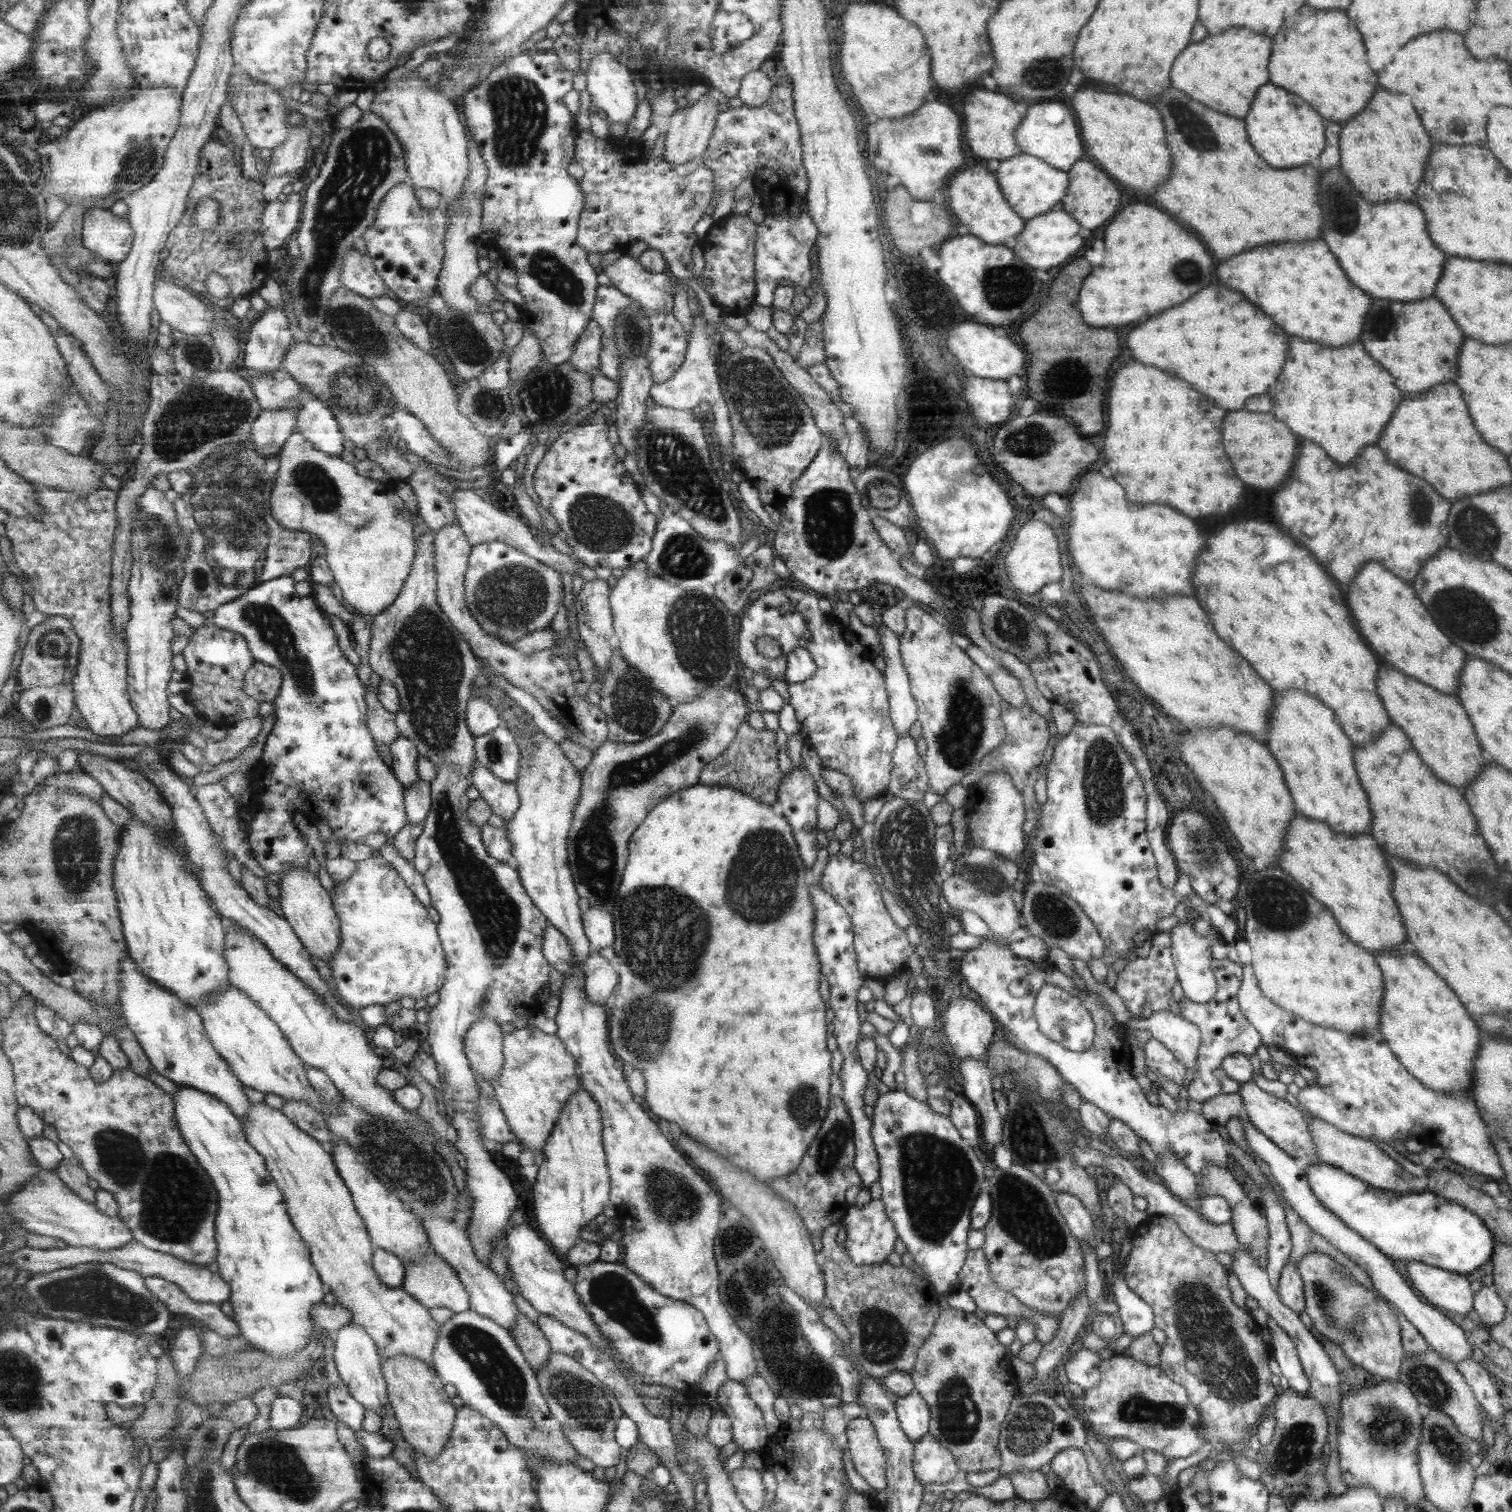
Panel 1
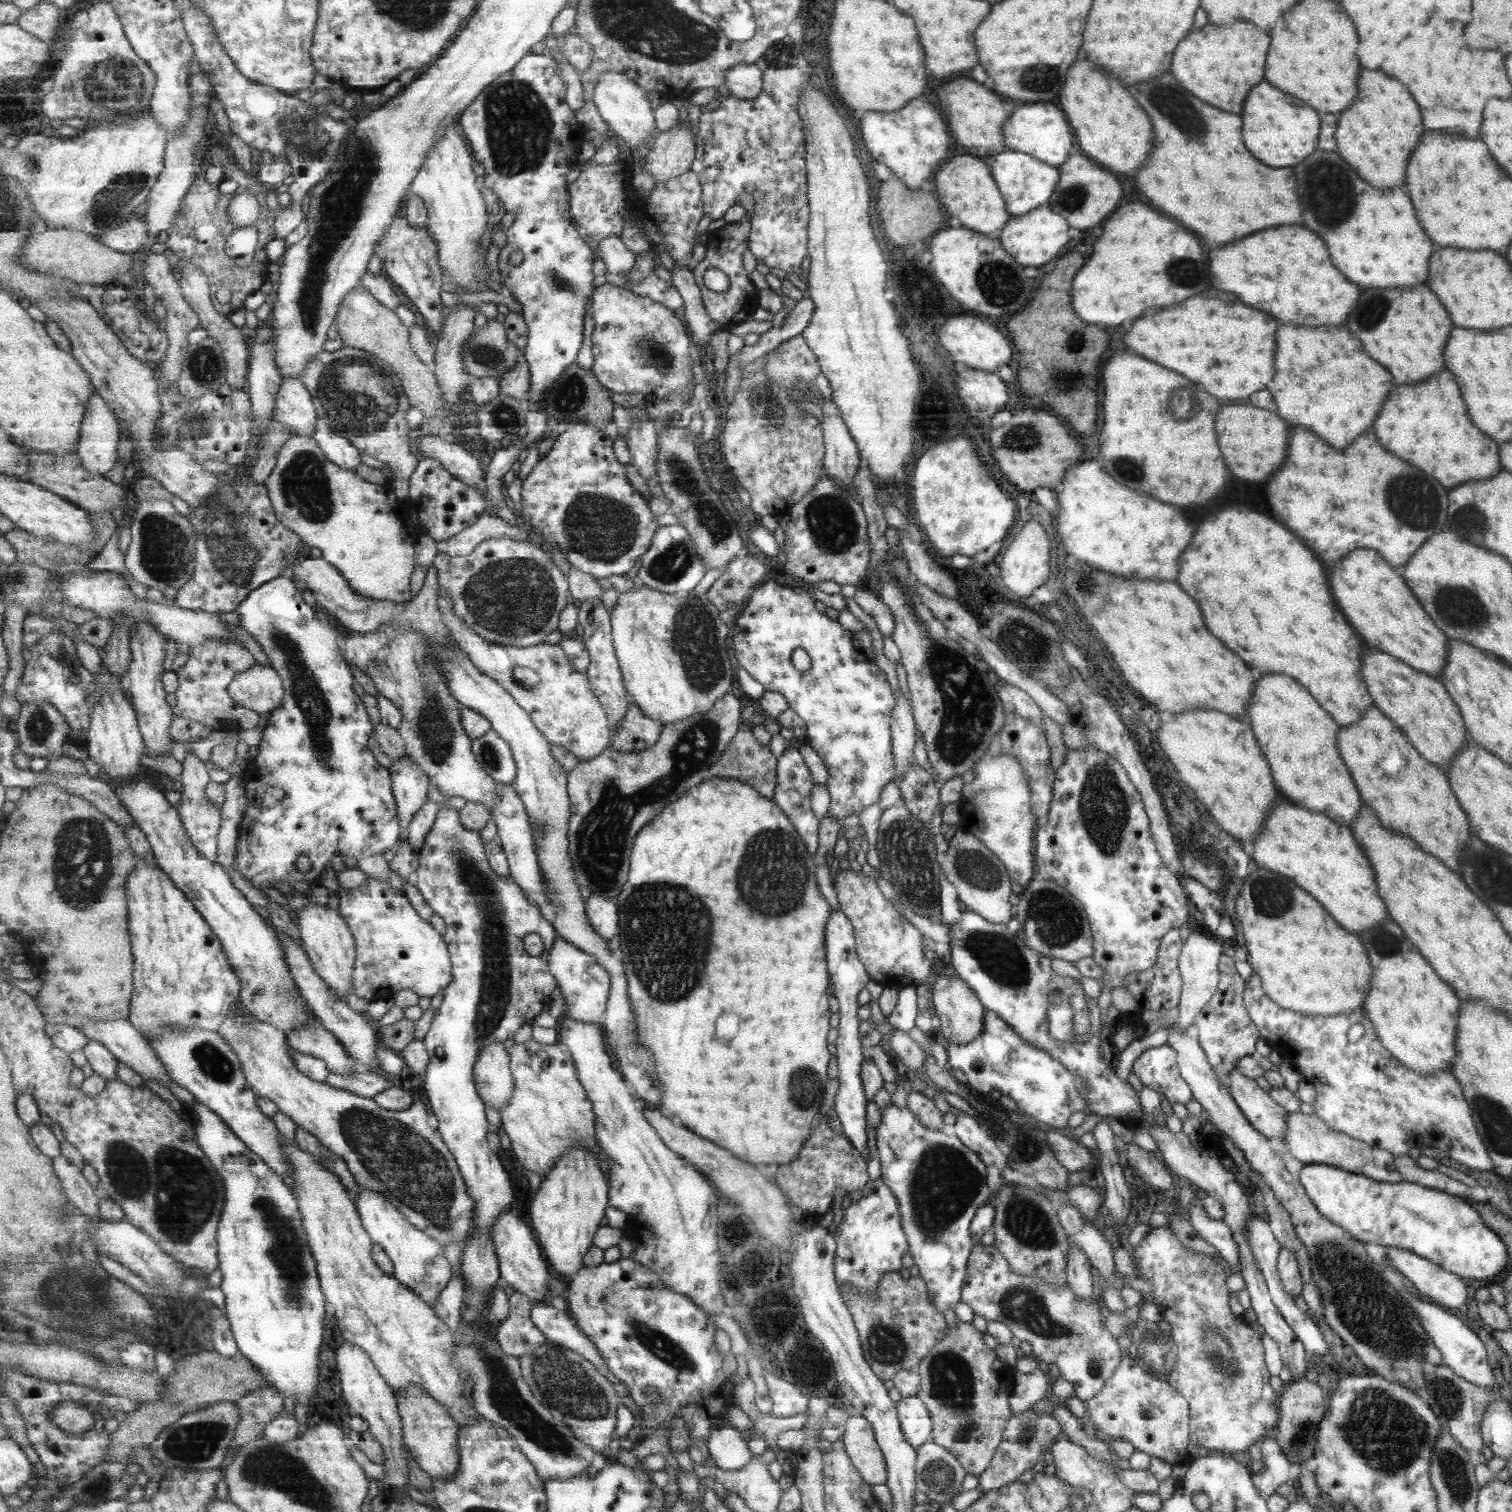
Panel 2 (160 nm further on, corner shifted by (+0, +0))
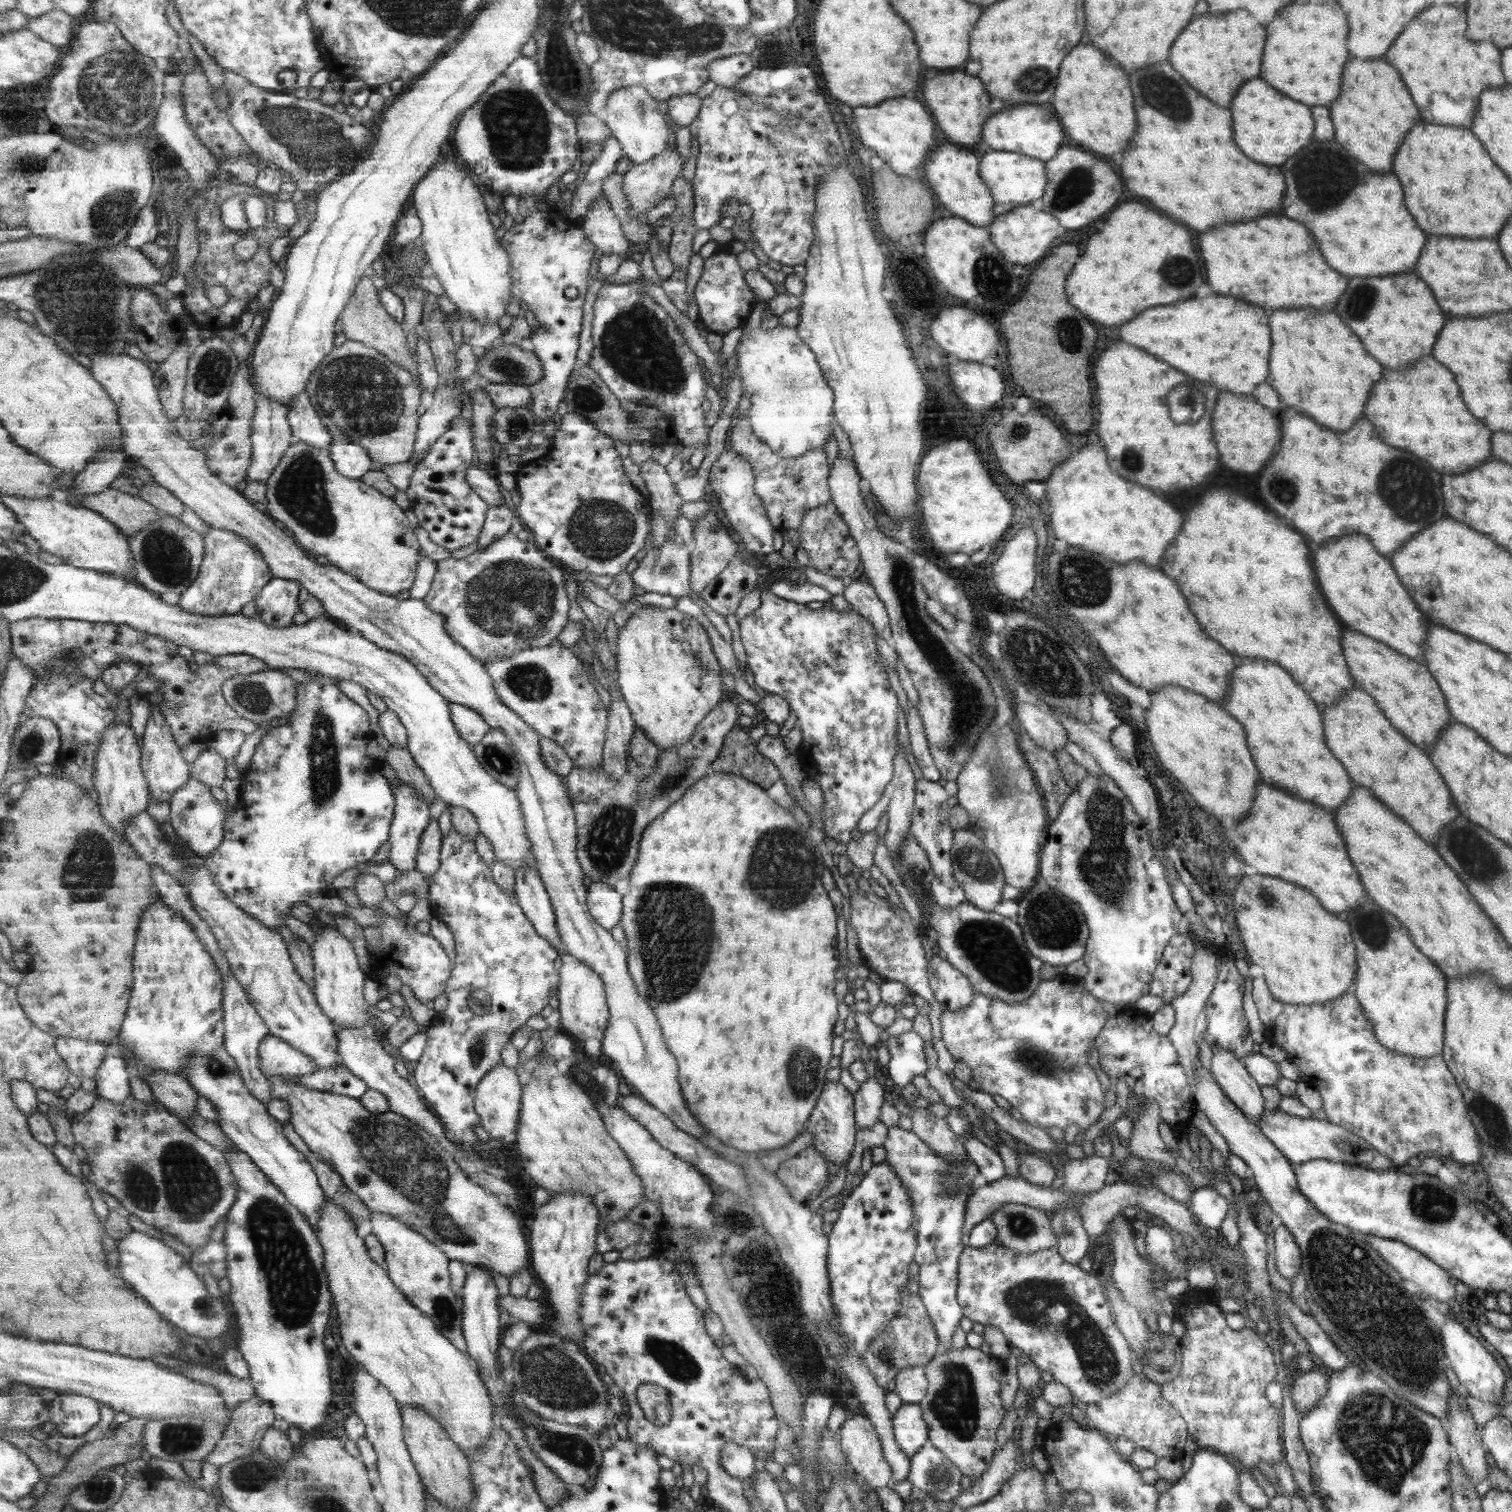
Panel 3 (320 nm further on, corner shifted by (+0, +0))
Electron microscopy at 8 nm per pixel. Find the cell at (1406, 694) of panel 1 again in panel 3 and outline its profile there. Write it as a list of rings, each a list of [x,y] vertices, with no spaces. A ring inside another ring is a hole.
[[[1345,630],[1345,656],[1349,656],[1349,668],[1353,668],[1353,676],[1357,676],[1357,686],[1365,688],[1369,696],[1377,696],[1381,712],[1393,720],[1393,725],[1401,728],[1401,732],[1405,732],[1405,736],[1409,736],[1419,748],[1427,750],[1432,746],[1435,736],[1447,727],[1443,724],[1449,722],[1449,714],[1444,695],[1423,660],[1419,664],[1415,659],[1401,656],[1385,644],[1353,630]]]

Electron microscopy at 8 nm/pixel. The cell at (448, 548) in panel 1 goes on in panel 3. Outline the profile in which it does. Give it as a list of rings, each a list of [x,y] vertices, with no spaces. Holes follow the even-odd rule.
[[[555,639],[551,645],[527,648],[515,656],[496,656],[487,664],[497,695],[540,736],[556,740],[579,768],[602,768],[608,739],[610,709],[601,702],[599,692],[589,681],[589,673],[570,647]]]

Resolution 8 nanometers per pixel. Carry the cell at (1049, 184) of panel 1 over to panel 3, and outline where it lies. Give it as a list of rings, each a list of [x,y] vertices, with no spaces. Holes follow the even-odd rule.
[[[993,151],[981,155],[980,176],[991,192],[994,201],[992,211],[995,215],[1002,215],[1041,198],[1047,184],[1044,161],[1016,152]]]

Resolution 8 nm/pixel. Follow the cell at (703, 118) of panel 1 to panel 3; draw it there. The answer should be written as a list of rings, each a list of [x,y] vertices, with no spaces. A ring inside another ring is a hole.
[[[668,148],[645,164],[634,165],[624,173],[623,188],[633,215],[648,213],[672,194],[673,185],[683,172],[683,158]]]

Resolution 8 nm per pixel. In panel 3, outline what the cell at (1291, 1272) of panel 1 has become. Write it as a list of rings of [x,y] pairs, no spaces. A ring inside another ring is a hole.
[[[1286,1226],[1273,1229],[1272,1245],[1275,1270],[1283,1278],[1291,1280],[1300,1270],[1300,1250]]]

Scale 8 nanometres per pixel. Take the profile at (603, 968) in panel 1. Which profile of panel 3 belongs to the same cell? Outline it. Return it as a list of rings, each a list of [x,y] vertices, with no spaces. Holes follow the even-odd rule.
[[[568,952],[560,954],[560,959],[561,968],[558,971],[561,978],[557,997],[559,998],[558,1010],[562,1016],[561,1024],[568,1035],[572,1036],[578,1043],[590,1038],[602,1042],[605,1039],[606,1031],[609,1029],[609,1021],[612,1017],[604,980],[597,972]]]

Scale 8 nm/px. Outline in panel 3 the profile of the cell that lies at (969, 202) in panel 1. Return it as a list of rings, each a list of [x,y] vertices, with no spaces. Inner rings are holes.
[[[941,144],[928,156],[921,170],[925,170],[921,172],[921,178],[925,176],[925,184],[929,184],[929,189],[937,198],[937,204],[945,206],[955,217],[978,227],[987,226],[995,218],[991,192],[981,176],[977,176],[977,158],[971,152],[959,148],[957,144]]]

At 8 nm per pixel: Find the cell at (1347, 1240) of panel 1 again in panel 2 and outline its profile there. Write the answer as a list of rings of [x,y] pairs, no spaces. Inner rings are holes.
[[[1413,1298],[1409,1302],[1409,1306],[1413,1308],[1413,1312],[1417,1312],[1421,1326],[1425,1326],[1425,1332],[1427,1332],[1428,1338],[1433,1342],[1435,1348],[1439,1350],[1442,1364],[1445,1367],[1468,1381],[1469,1384],[1476,1385],[1478,1388],[1493,1389],[1495,1380],[1486,1359],[1485,1345],[1468,1326],[1465,1326],[1461,1320],[1457,1320],[1453,1314],[1449,1314],[1449,1312],[1445,1312],[1433,1304],[1419,1302]]]

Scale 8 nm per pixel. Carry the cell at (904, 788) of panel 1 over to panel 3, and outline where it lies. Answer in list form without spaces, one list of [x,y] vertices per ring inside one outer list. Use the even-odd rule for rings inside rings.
[[[919,779],[914,784],[914,805],[911,815],[910,836],[916,840],[922,849],[927,853],[929,864],[935,876],[952,876],[951,845],[954,839],[954,830],[948,823],[947,794],[938,782]]]

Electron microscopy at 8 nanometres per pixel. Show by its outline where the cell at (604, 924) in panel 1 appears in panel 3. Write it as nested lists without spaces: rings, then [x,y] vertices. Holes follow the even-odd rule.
[[[593,882],[588,888],[588,906],[595,921],[609,931],[624,914],[624,898],[610,884]]]

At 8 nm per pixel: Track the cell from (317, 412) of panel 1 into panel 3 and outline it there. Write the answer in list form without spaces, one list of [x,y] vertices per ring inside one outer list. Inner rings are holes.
[[[333,440],[331,449],[333,461],[337,471],[349,479],[362,480],[371,471],[373,460],[359,444],[347,443],[346,441]]]

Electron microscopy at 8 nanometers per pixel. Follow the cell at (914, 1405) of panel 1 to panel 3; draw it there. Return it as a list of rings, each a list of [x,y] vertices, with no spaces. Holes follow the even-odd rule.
[[[903,1403],[897,1410],[897,1413],[893,1415],[892,1426],[892,1431],[893,1434],[895,1434],[897,1445],[900,1446],[901,1450],[904,1450],[905,1456],[909,1459],[916,1455],[916,1453],[928,1442],[927,1422],[923,1420],[923,1414],[921,1413],[918,1404]]]

